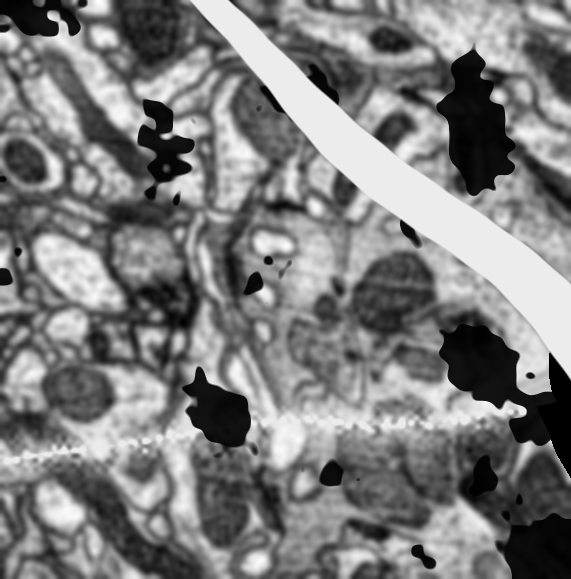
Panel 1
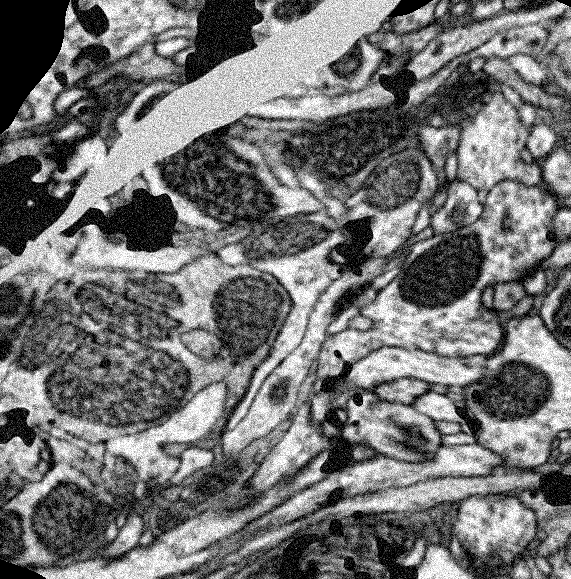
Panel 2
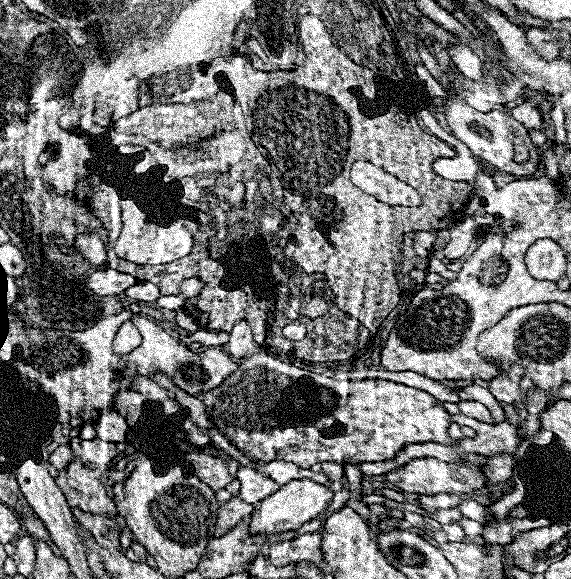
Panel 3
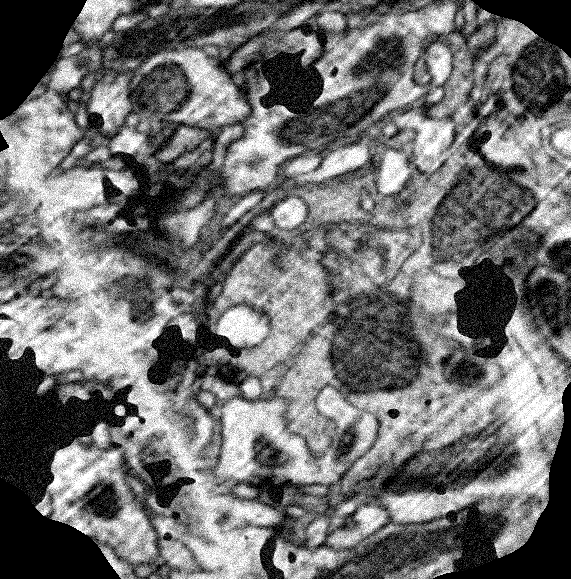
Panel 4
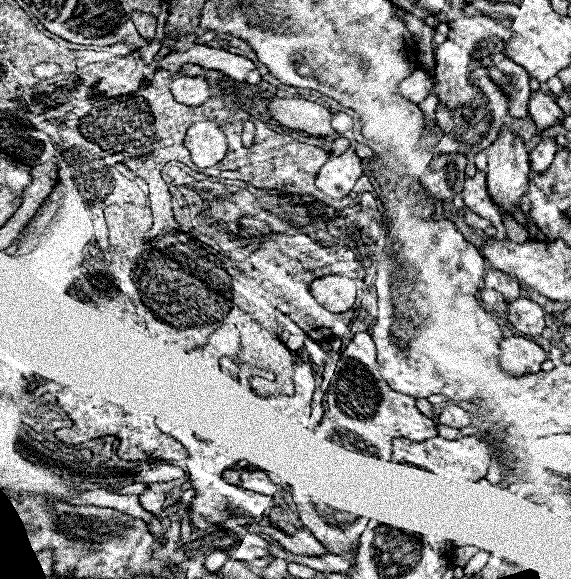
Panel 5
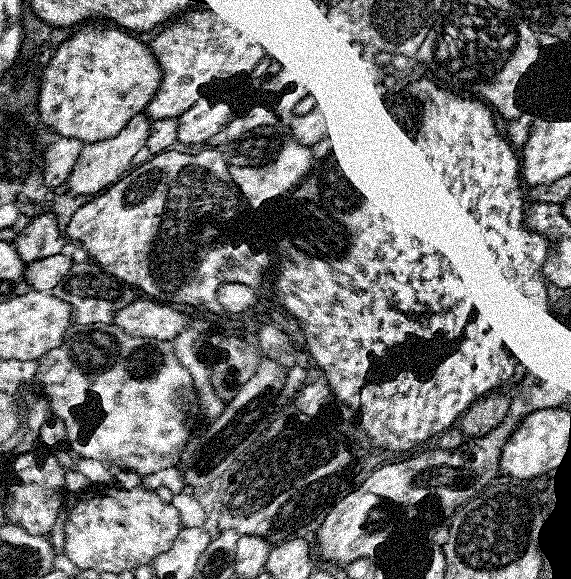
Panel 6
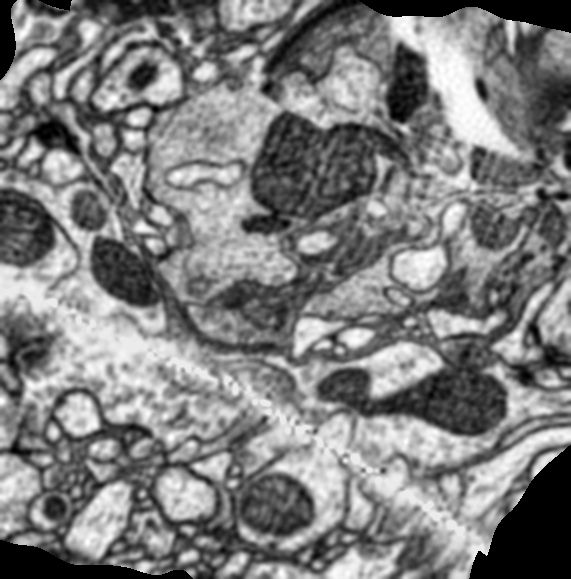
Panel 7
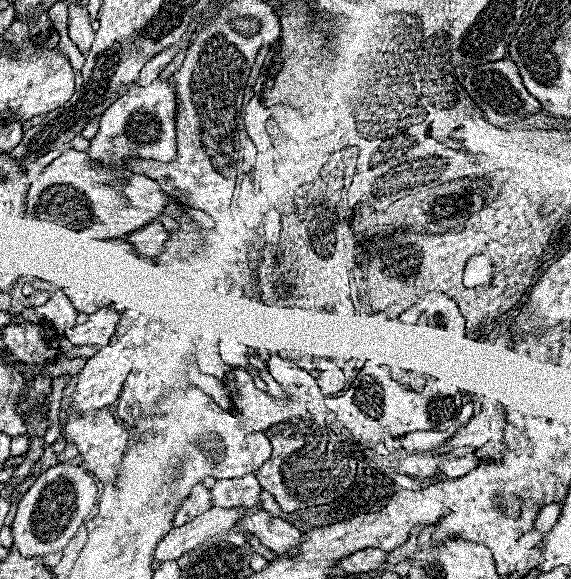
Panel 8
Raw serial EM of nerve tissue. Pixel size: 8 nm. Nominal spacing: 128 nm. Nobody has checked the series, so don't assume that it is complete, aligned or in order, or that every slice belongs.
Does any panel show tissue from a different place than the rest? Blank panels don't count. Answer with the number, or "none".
6

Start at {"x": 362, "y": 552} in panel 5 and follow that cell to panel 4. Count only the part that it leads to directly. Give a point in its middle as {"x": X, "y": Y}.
{"x": 90, "y": 498}

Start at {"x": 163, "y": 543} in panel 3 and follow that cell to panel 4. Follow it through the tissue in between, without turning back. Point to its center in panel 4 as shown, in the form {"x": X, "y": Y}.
{"x": 186, "y": 86}

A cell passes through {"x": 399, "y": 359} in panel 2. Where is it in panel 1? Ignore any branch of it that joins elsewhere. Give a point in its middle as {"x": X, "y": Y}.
{"x": 74, "y": 269}

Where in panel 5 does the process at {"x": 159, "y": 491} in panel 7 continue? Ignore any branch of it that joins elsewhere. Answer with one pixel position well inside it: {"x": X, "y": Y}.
{"x": 508, "y": 166}

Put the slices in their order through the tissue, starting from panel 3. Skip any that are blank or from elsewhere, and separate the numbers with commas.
3, 7, 5, 4, 1, 8, 2

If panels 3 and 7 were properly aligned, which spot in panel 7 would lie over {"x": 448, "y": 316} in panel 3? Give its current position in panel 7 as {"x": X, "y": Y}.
{"x": 111, "y": 256}

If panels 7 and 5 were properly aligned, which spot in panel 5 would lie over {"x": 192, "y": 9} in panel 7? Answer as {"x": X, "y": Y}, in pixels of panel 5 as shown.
{"x": 146, "y": 569}

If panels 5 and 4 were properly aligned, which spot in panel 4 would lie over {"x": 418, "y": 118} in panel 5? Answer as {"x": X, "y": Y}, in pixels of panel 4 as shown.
{"x": 227, "y": 131}

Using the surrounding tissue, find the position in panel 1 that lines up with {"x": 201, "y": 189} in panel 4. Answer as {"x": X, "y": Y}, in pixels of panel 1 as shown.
{"x": 169, "y": 310}

